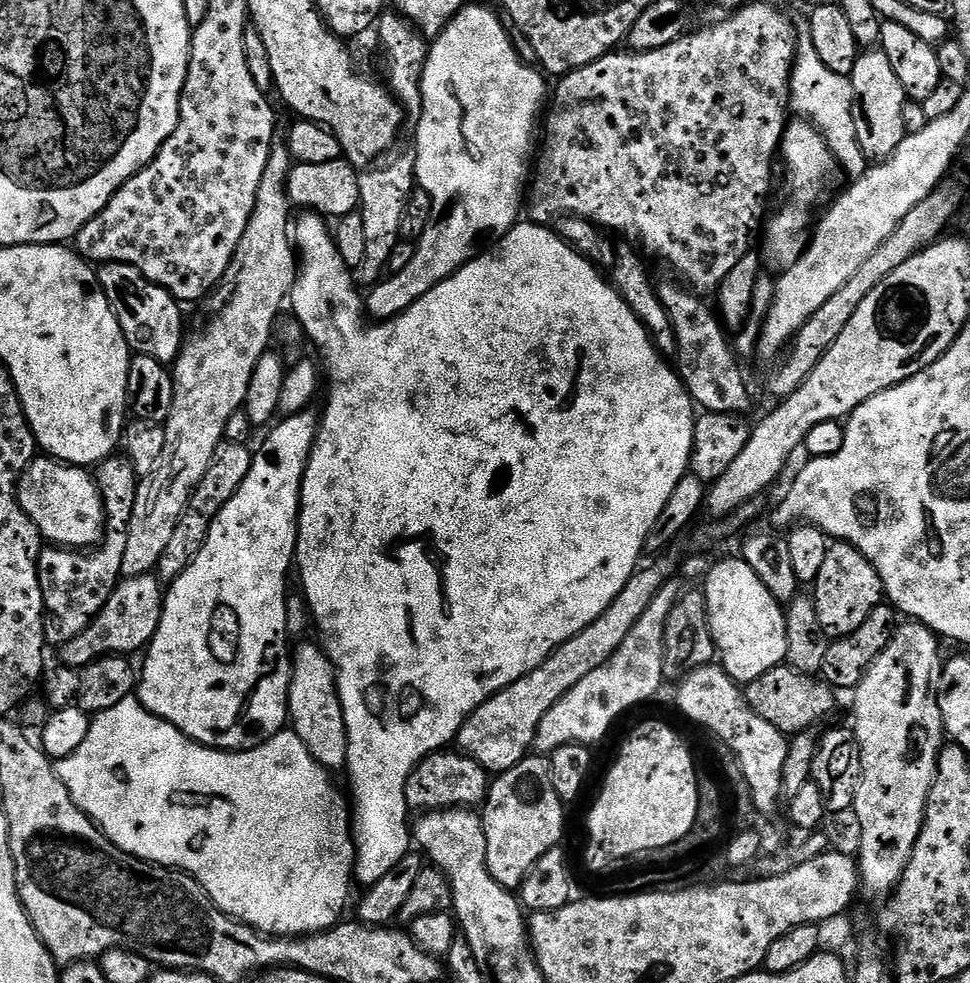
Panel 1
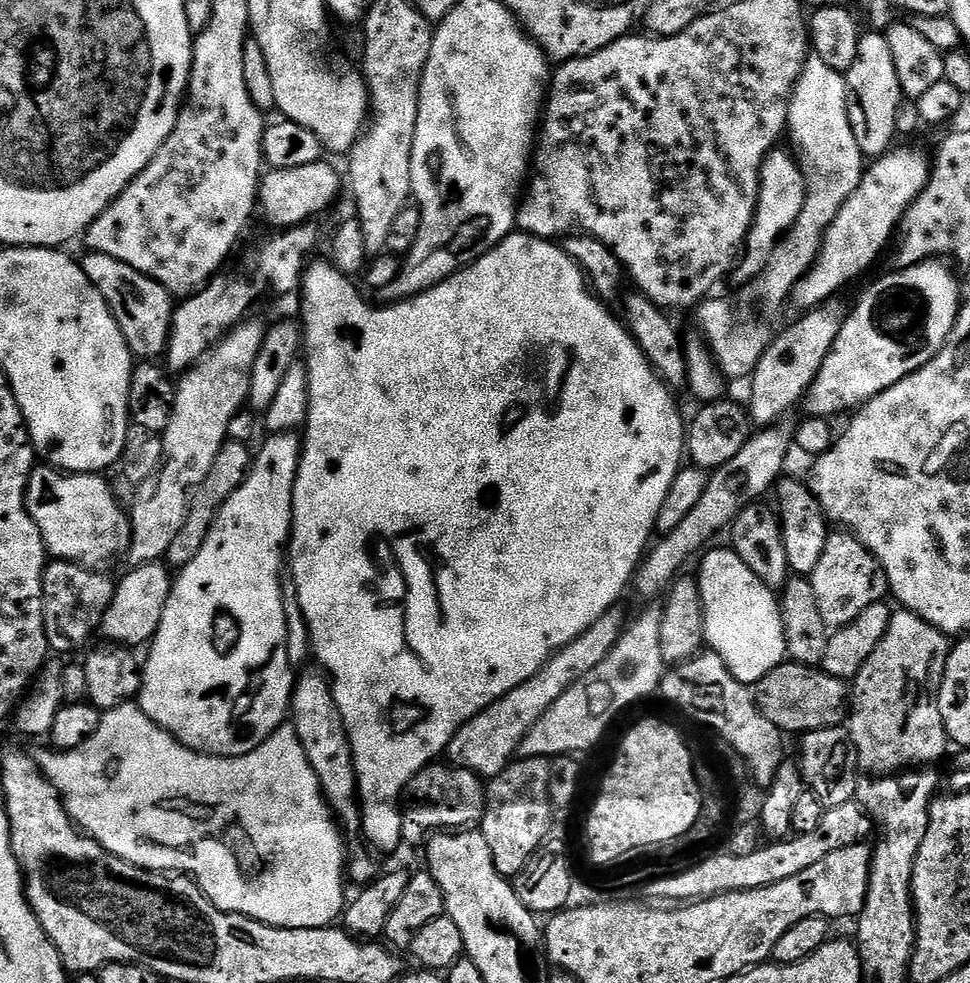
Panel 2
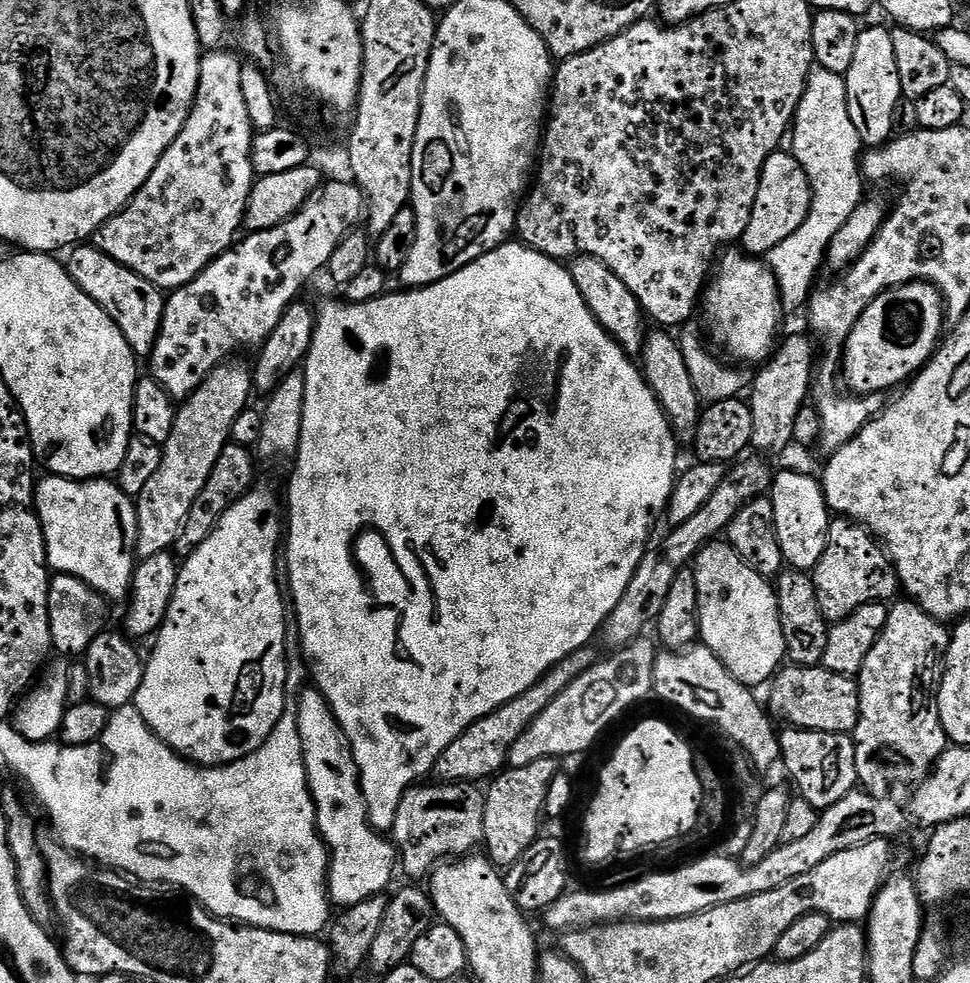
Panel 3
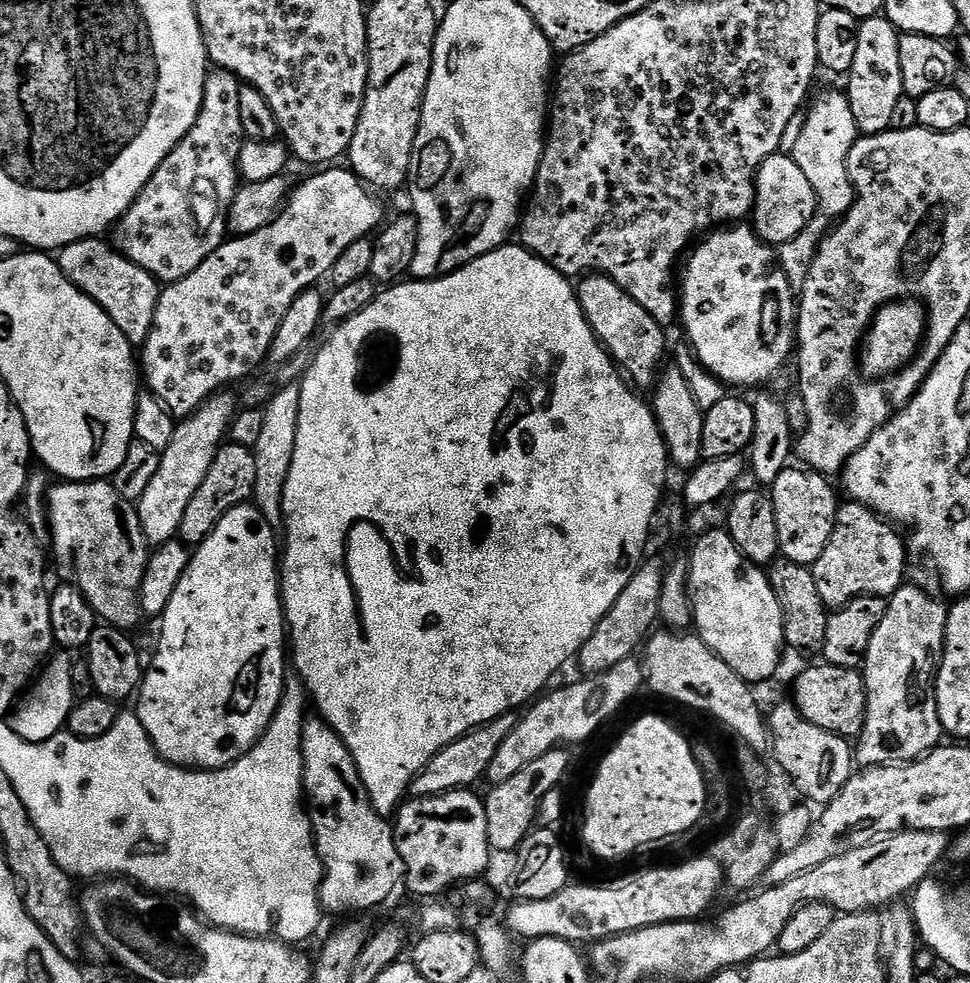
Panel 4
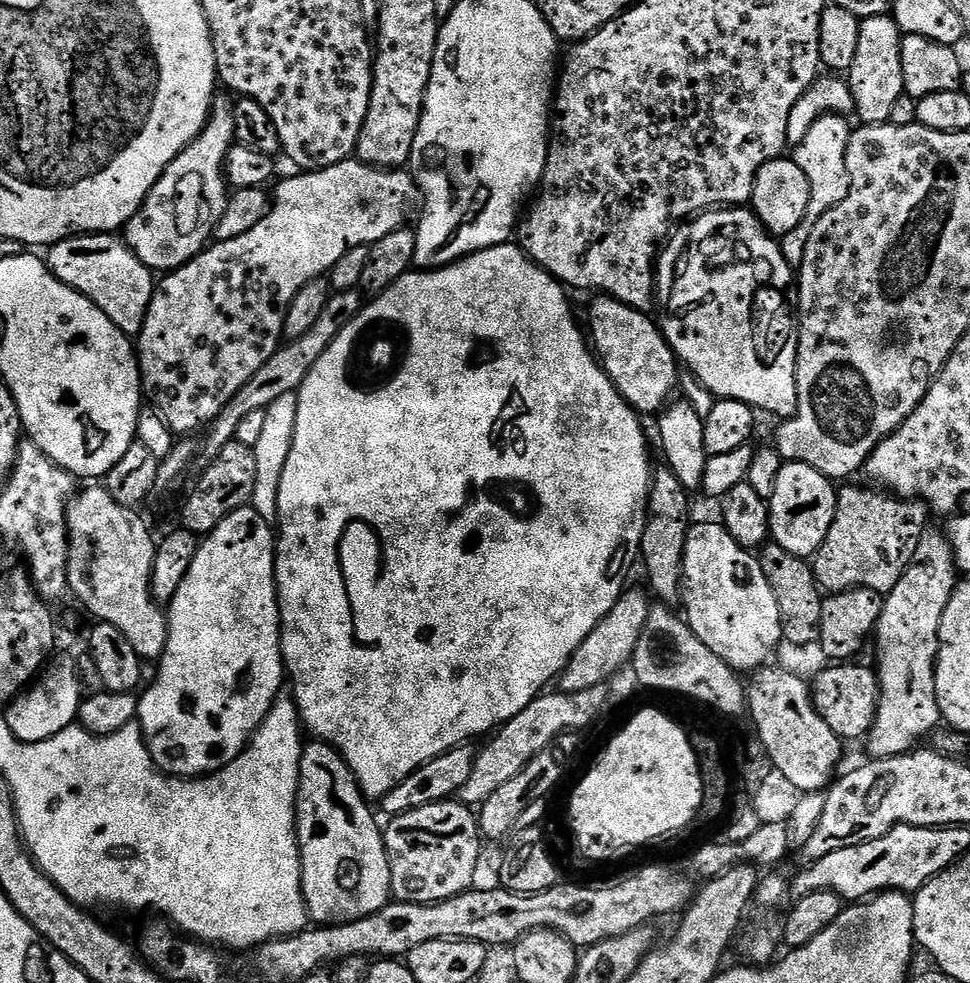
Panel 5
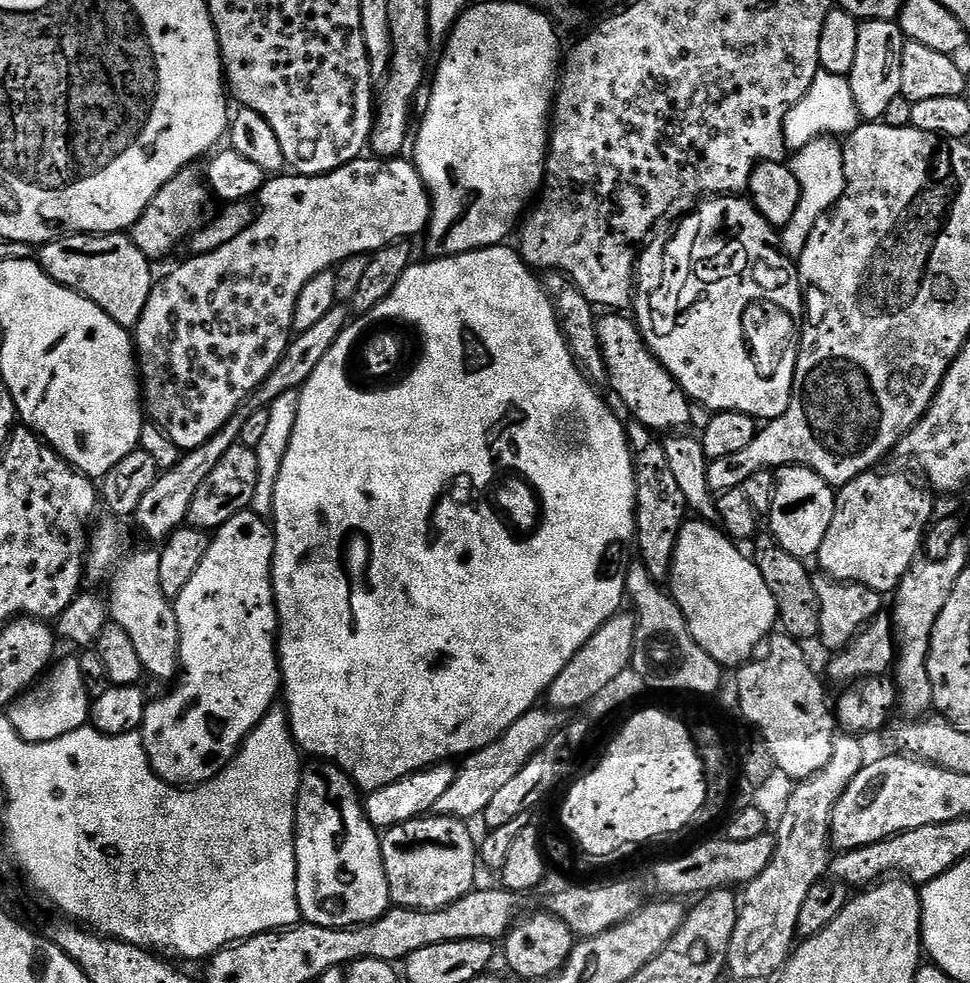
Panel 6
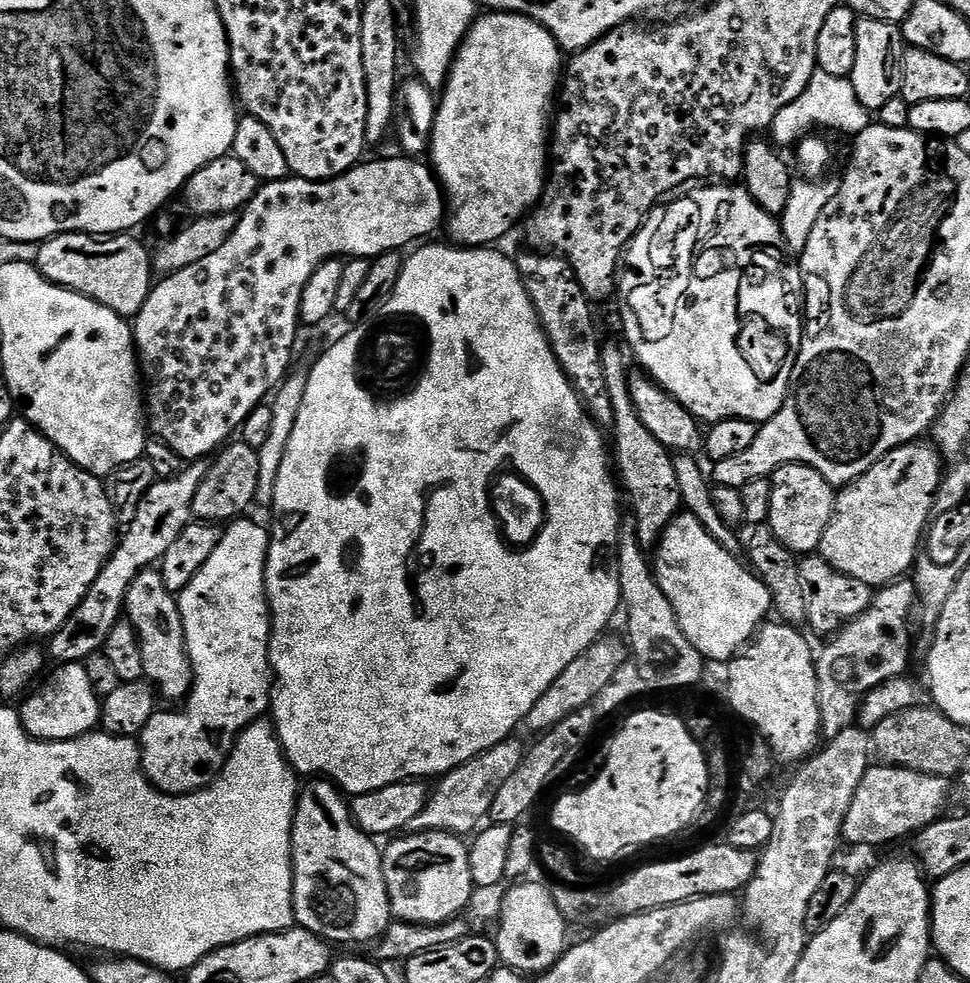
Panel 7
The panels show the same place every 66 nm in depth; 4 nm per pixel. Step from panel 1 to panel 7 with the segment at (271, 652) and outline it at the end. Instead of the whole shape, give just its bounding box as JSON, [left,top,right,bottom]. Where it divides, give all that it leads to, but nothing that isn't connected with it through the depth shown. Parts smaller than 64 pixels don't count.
[138,519,274,796]

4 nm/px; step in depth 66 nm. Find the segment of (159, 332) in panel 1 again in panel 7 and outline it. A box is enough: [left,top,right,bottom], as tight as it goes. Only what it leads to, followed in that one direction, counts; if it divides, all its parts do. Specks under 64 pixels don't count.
[34,232,154,318]

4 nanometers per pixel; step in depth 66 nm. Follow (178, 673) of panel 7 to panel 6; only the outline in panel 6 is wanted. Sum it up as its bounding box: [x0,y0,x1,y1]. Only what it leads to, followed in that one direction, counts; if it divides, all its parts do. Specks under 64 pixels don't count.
[86,518,180,681]

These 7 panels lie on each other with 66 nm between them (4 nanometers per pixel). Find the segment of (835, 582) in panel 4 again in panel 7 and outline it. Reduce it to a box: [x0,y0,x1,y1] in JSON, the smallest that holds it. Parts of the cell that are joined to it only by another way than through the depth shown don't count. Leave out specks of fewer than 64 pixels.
[818,443,942,590]

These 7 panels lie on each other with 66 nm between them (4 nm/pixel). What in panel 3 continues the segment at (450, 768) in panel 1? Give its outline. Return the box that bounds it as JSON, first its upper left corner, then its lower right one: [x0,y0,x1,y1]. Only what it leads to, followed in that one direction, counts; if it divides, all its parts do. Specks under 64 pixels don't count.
[390,782,485,877]

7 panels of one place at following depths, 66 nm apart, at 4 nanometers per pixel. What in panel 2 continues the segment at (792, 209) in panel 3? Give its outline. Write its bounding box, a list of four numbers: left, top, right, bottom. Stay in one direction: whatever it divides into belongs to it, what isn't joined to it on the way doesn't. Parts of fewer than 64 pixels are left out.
[734,148,808,286]

